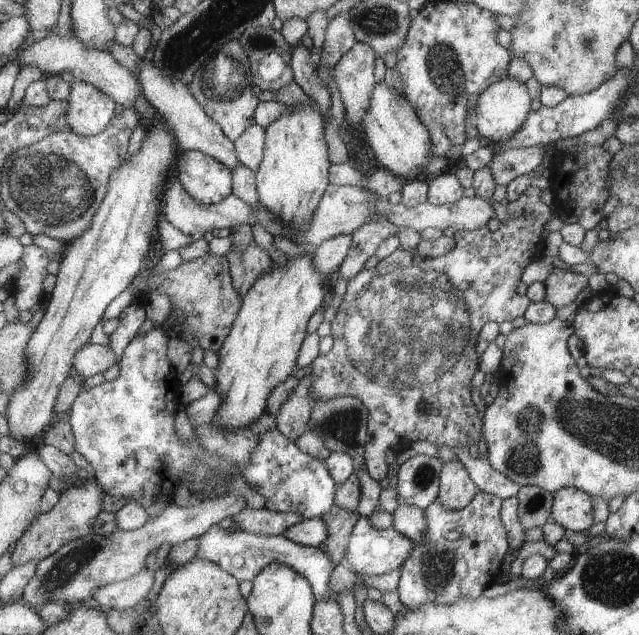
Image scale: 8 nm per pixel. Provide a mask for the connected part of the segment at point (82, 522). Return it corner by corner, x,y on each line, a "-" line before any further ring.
92,473
82,486
65,488
60,493
60,500
56,502
56,506
53,506
48,512
39,513
35,522
28,528
27,534
20,539
19,544
11,551
11,561
14,567
27,562
42,562
42,560
54,555
56,551
66,546
68,542
92,533
92,524
95,523
96,516
103,510
102,503
105,495
103,489
96,484

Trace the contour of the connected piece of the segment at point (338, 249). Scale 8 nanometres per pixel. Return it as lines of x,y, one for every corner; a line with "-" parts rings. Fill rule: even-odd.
334,236
326,242
317,246
313,254
316,270
328,276
332,270
336,270
344,259
347,258
348,251
351,250
351,236

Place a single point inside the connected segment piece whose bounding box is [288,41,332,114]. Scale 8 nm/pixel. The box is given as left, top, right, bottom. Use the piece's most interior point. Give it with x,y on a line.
304,74

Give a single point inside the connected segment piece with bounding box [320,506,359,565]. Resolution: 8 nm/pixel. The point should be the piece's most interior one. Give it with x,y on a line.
340,522

